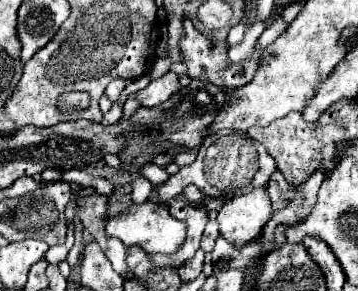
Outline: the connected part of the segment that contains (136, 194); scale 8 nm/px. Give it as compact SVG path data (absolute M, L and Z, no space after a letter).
M138 178L132 182L132 203L141 204L147 201L151 191L152 184L145 178Z

